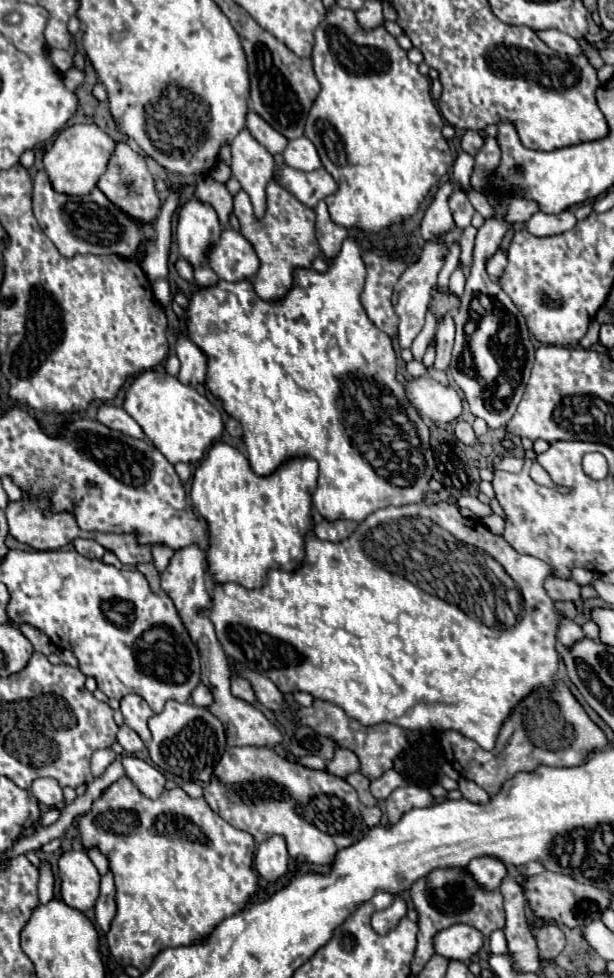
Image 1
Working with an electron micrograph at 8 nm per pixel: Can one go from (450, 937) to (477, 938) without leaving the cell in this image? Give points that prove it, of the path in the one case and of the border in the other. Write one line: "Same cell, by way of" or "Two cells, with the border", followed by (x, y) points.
Same cell, by way of (459, 935), (472, 945)

